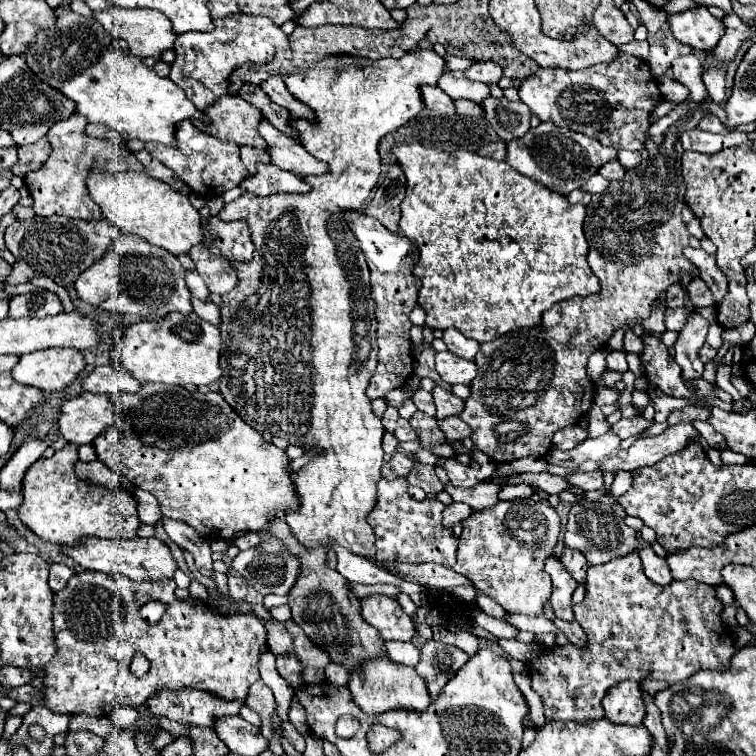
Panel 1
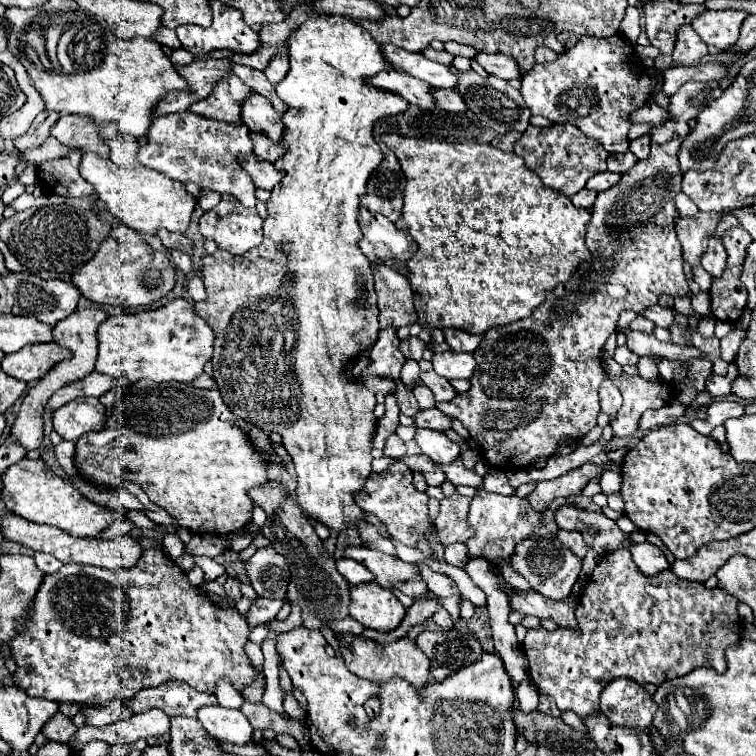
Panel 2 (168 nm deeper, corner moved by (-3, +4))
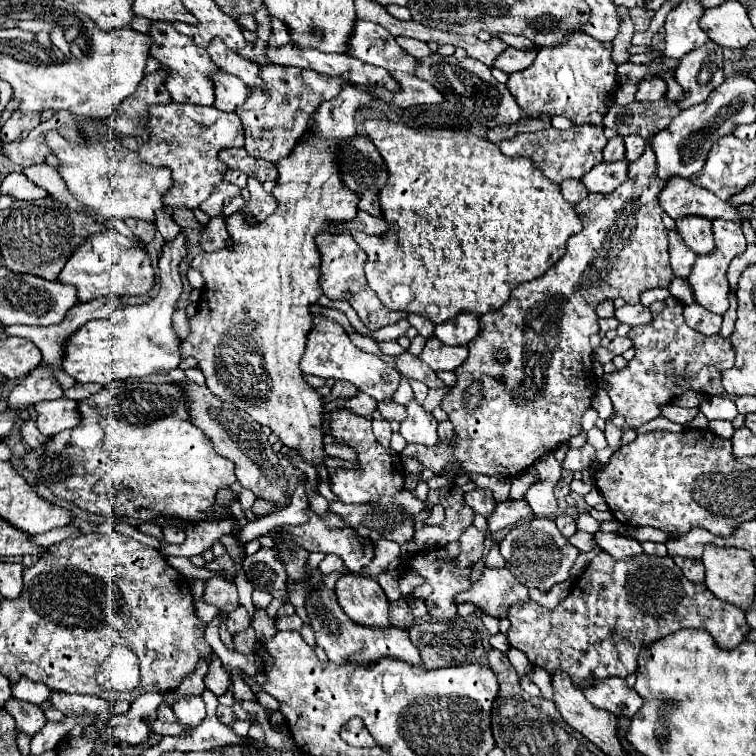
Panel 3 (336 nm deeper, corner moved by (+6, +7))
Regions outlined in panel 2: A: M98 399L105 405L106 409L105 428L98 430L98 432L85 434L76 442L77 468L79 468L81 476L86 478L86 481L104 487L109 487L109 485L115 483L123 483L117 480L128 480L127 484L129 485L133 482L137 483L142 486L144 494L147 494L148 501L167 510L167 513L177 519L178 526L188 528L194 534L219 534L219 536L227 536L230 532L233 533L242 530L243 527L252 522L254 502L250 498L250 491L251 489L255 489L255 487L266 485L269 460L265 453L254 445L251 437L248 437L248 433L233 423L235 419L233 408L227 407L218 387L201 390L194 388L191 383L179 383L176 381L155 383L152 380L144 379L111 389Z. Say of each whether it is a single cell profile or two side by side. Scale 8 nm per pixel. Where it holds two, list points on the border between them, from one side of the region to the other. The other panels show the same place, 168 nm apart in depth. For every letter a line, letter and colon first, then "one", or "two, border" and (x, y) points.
A: one

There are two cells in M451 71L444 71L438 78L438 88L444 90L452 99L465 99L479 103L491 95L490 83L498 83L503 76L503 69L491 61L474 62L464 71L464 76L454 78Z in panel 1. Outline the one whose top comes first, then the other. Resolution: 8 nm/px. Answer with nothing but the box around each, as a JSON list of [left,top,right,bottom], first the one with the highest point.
[[464,61,503,85],[438,71,491,103]]

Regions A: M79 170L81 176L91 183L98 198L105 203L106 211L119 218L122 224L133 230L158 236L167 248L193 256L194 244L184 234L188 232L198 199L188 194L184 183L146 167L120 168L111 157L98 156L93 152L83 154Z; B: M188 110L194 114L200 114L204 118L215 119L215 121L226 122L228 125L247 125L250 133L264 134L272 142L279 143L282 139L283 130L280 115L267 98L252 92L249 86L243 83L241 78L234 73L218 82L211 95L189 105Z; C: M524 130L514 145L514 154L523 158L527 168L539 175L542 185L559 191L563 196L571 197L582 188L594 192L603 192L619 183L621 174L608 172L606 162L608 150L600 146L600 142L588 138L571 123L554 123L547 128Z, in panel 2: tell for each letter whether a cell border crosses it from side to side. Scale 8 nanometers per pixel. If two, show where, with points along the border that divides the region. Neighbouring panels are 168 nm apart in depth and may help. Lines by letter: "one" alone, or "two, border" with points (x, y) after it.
A: two, border (158, 235), (164, 229), (183, 235)
B: two, border (252, 92), (241, 107), (241, 120), (244, 124)
C: two, border (606, 171), (595, 173), (585, 183), (586, 186)

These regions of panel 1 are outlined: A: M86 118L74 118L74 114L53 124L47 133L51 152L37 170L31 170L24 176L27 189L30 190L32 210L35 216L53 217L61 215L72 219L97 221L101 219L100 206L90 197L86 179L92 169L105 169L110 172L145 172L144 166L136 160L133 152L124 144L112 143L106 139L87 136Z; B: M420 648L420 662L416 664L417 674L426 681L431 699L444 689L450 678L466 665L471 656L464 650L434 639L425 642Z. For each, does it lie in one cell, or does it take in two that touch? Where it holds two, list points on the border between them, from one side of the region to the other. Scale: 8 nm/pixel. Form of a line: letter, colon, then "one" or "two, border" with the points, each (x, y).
A: one
B: one

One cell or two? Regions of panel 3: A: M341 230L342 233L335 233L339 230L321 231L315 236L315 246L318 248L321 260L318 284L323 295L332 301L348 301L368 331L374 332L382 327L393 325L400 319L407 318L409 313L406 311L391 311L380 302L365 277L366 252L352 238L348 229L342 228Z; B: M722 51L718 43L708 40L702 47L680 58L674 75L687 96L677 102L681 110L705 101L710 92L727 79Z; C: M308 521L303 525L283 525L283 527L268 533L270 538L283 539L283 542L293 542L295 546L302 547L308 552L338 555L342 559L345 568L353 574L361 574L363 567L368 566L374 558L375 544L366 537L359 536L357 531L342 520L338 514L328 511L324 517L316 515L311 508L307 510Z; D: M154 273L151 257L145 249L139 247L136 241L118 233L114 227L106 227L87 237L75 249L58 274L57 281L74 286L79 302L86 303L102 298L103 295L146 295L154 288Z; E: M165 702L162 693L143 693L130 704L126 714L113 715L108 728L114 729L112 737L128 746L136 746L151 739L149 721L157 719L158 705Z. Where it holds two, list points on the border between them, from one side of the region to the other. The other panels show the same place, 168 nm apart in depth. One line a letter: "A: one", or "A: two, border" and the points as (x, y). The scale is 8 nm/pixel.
A: one
B: one
C: one
D: one
E: one

